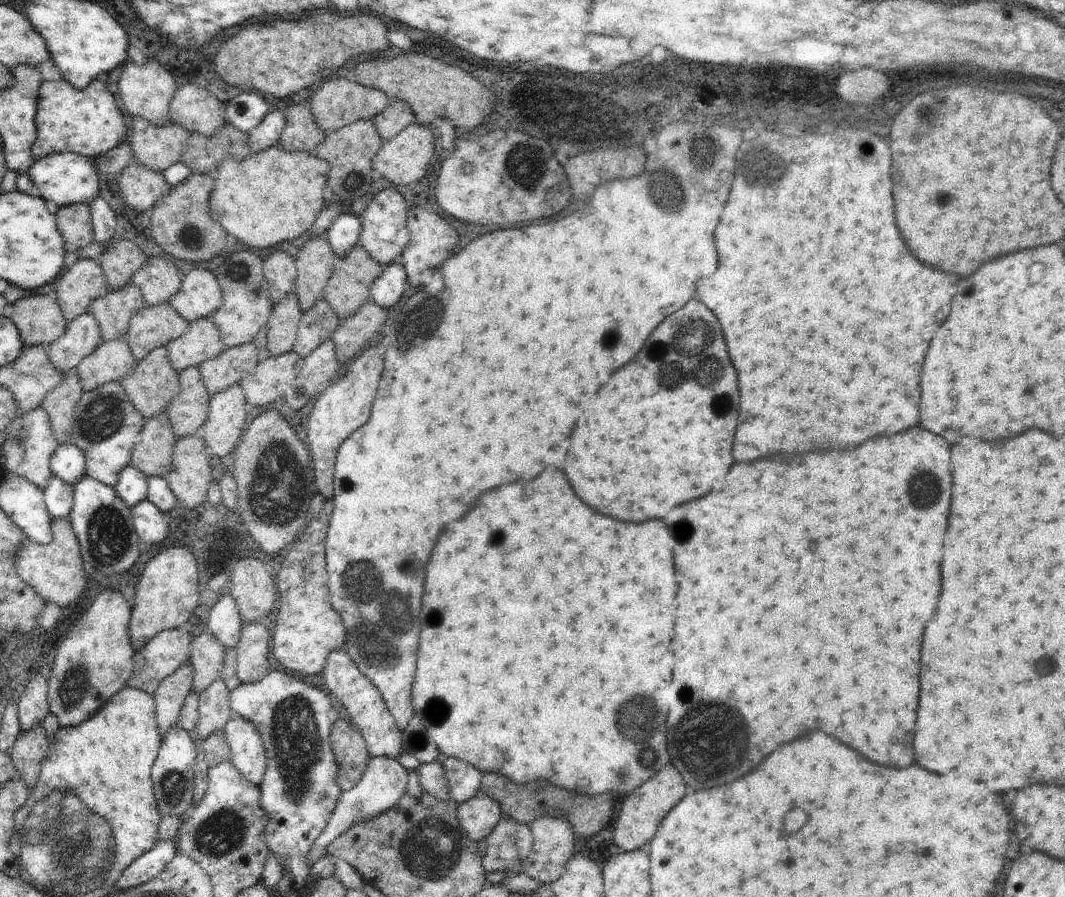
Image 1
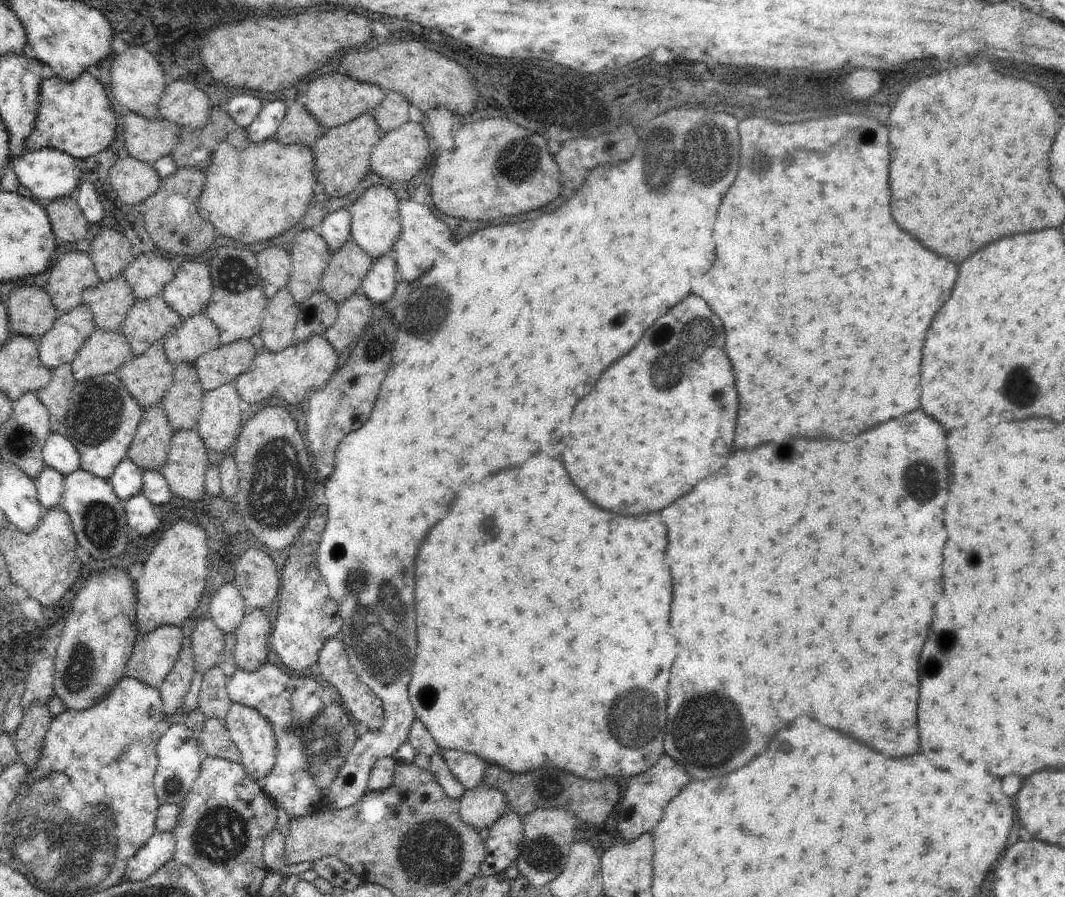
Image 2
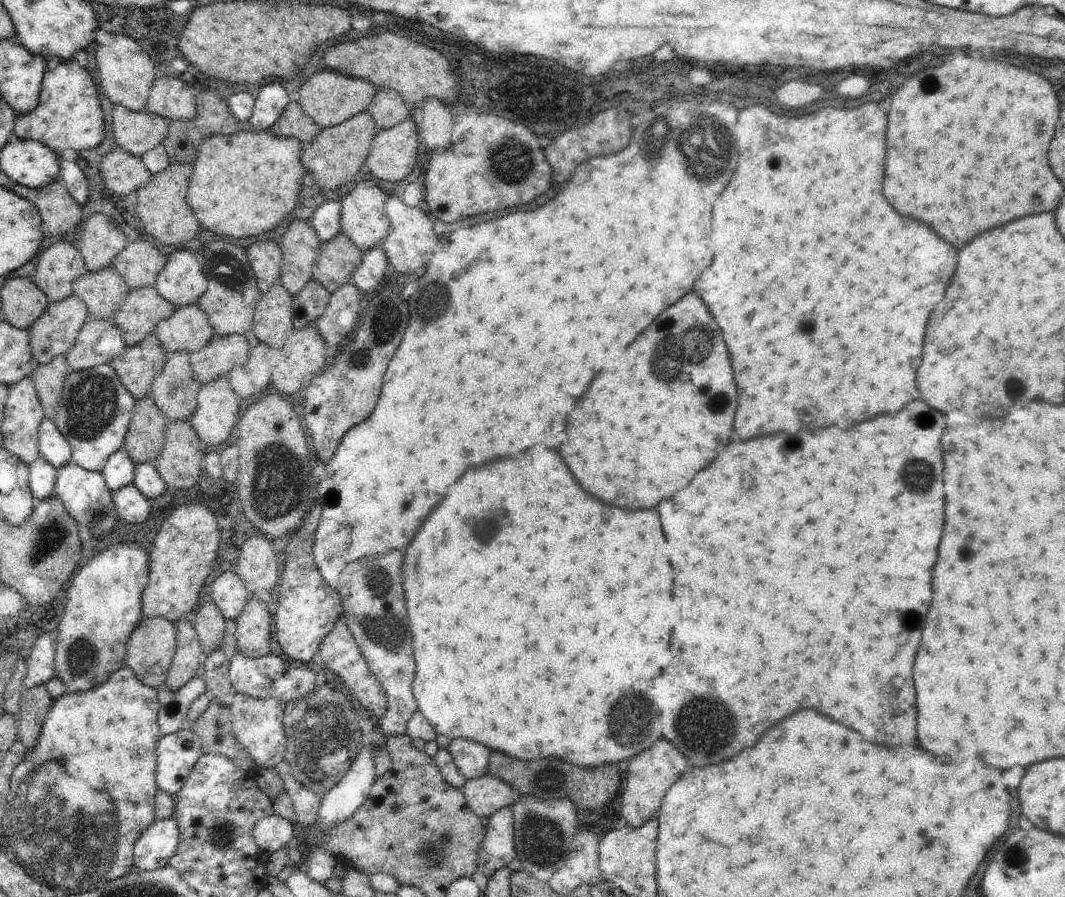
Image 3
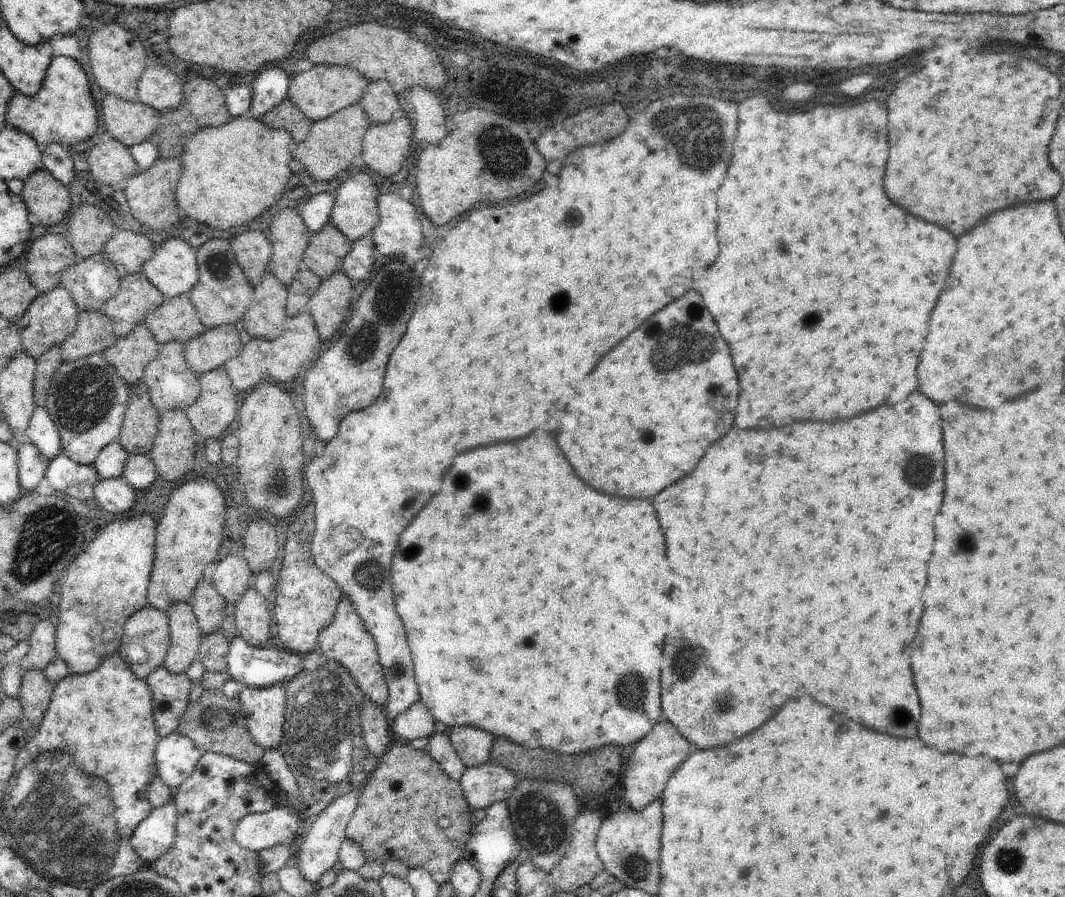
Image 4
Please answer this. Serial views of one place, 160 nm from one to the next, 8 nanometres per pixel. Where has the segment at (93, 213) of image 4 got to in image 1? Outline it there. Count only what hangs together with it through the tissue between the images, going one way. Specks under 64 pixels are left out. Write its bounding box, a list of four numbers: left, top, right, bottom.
[100,241,148,291]

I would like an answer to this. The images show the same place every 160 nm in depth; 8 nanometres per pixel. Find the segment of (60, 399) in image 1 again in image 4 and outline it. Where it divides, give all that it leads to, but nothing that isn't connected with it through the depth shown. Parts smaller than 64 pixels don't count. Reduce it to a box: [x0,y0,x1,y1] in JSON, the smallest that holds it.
[33,346,63,407]

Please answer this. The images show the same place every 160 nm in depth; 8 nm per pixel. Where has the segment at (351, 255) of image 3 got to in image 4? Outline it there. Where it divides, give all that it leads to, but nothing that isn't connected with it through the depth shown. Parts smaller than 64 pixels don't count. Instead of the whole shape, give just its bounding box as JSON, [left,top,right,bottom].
[302,223,353,281]

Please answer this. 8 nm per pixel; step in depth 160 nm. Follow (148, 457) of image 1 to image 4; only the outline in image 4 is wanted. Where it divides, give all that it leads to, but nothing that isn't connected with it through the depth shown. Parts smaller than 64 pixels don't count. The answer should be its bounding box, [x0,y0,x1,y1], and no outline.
[115,382,160,455]

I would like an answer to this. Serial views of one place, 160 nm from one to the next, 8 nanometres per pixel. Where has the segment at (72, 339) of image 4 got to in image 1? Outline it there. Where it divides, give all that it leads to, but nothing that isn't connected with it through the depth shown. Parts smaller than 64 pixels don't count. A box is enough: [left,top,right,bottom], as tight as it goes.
[75,337,138,392]

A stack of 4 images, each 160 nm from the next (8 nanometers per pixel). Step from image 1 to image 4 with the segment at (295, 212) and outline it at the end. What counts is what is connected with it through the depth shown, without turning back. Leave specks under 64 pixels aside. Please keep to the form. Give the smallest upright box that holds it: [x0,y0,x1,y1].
[176,115,293,231]

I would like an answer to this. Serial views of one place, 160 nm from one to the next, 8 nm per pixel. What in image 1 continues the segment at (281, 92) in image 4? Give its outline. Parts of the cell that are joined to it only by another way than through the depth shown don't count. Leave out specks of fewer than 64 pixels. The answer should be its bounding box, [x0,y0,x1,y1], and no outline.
[249,109,285,154]

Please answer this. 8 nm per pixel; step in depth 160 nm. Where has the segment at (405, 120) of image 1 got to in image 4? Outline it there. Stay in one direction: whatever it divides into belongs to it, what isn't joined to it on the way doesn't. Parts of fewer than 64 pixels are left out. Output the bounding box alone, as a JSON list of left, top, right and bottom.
[359,79,402,124]

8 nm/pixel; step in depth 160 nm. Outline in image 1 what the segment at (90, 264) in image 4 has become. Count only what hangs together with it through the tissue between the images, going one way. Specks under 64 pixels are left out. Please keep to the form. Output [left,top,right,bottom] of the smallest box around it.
[90,282,146,341]

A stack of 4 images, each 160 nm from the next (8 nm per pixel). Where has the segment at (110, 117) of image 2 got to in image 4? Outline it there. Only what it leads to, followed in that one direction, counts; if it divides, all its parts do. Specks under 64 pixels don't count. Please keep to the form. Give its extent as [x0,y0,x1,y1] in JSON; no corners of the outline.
[5,55,98,149]

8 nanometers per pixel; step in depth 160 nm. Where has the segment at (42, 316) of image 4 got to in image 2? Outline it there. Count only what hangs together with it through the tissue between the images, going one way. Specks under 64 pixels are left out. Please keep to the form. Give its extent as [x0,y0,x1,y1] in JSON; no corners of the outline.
[38,304,96,370]

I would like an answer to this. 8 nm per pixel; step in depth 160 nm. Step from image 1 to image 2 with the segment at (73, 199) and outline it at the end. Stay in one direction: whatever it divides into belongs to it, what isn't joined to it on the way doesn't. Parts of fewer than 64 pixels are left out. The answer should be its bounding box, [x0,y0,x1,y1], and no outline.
[10,148,83,202]

